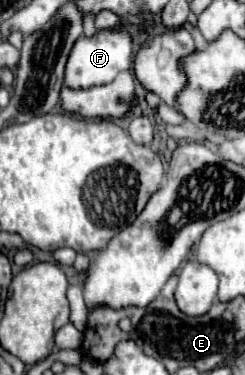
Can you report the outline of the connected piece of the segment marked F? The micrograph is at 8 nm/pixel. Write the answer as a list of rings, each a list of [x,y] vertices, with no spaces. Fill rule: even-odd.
[[[124,28],[96,32],[92,38],[82,36],[76,40],[76,44],[68,56],[64,84],[68,88],[74,88],[74,90],[110,84],[118,76],[118,72],[130,70],[132,62],[134,62],[134,44],[132,44],[130,34]]]

